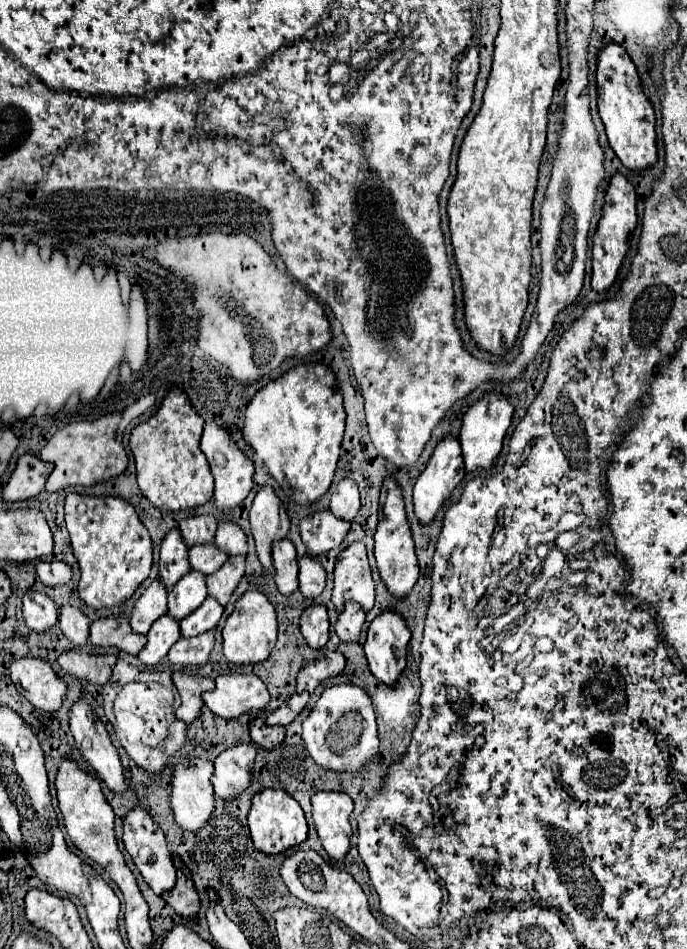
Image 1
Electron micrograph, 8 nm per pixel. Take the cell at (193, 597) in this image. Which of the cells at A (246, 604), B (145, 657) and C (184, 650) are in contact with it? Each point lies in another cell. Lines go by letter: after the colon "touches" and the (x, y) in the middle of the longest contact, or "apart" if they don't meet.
A: apart
B: touches (173, 617)
C: apart

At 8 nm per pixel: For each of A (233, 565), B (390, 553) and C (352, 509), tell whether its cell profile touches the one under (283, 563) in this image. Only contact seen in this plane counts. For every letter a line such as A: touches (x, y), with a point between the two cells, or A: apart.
A: apart
B: apart
C: apart

